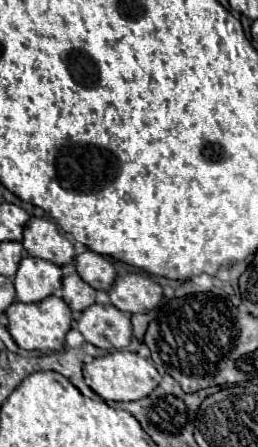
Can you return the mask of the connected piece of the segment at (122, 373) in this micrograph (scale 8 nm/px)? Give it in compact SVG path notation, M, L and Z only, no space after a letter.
M114 351L104 357L96 357L92 363L84 365L84 381L86 385L100 395L104 401L138 401L148 397L160 383L160 373L152 365L150 359L142 359L132 351Z

